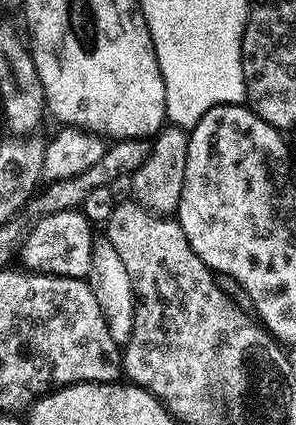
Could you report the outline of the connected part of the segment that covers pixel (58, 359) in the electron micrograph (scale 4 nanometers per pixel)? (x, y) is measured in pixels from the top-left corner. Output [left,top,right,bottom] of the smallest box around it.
[38,274,124,396]

